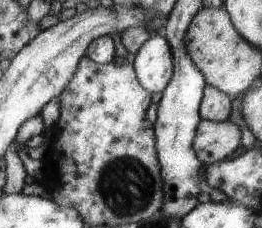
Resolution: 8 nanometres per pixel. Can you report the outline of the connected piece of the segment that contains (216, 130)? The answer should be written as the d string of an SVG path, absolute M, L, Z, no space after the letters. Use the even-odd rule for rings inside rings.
M200 121L194 141L196 157L205 165L224 161L242 145L242 129L227 121Z

